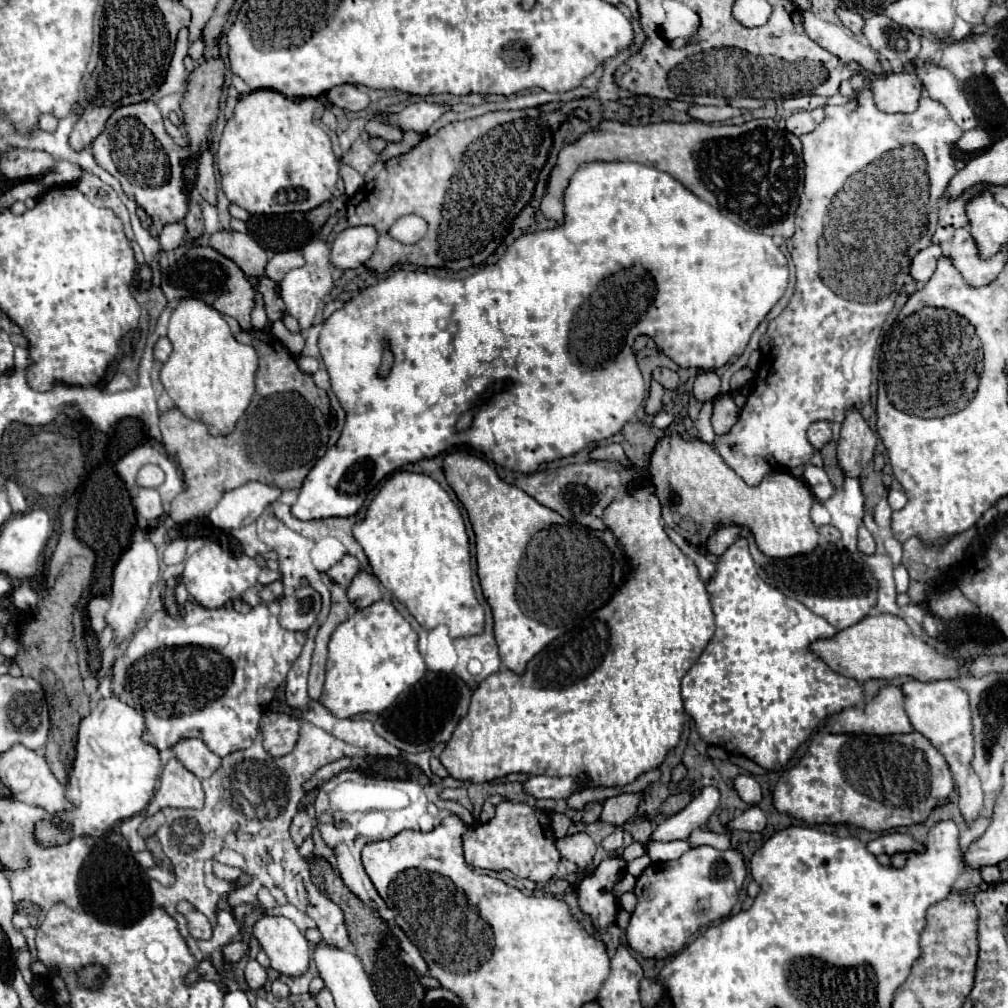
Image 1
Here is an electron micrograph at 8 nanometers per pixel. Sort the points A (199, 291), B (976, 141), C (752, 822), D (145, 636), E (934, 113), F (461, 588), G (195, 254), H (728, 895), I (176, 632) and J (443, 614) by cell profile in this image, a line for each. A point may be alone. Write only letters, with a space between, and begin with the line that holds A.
A G
B
C
D I
E
F J
H

